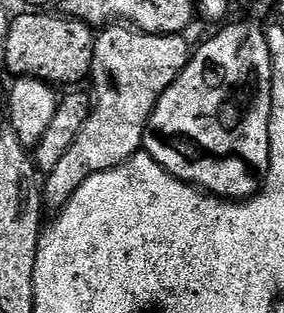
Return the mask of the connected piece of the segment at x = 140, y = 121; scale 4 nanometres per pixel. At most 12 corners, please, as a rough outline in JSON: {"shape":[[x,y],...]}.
{"shape":[[103,29],[90,112],[41,183],[66,207],[140,154],[155,102],[185,69],[182,35]]}

